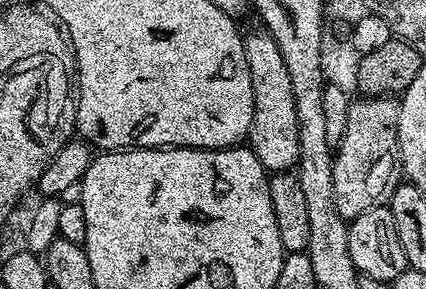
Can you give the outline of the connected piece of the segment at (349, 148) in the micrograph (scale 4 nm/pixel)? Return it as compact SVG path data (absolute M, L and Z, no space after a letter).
M361 96L350 101L347 128L343 140L333 156L333 187L335 212L346 220L359 217L371 208L388 206L397 186L402 185L401 155L397 148L397 125L401 111L398 99L393 96L370 98Z

